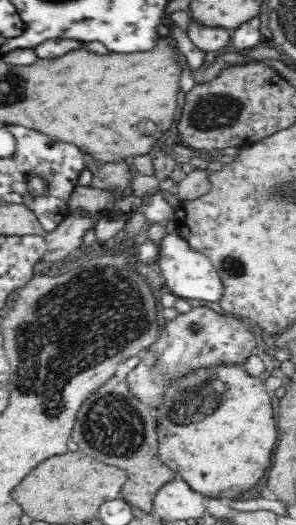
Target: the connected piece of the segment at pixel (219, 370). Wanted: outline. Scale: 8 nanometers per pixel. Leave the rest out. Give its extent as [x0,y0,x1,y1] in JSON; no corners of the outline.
[154,363,278,499]

